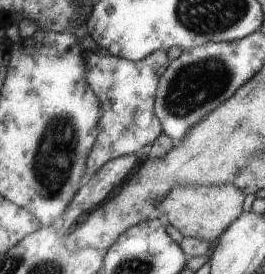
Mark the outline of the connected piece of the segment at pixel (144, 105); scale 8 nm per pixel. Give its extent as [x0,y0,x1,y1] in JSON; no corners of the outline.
[85,51,169,181]

